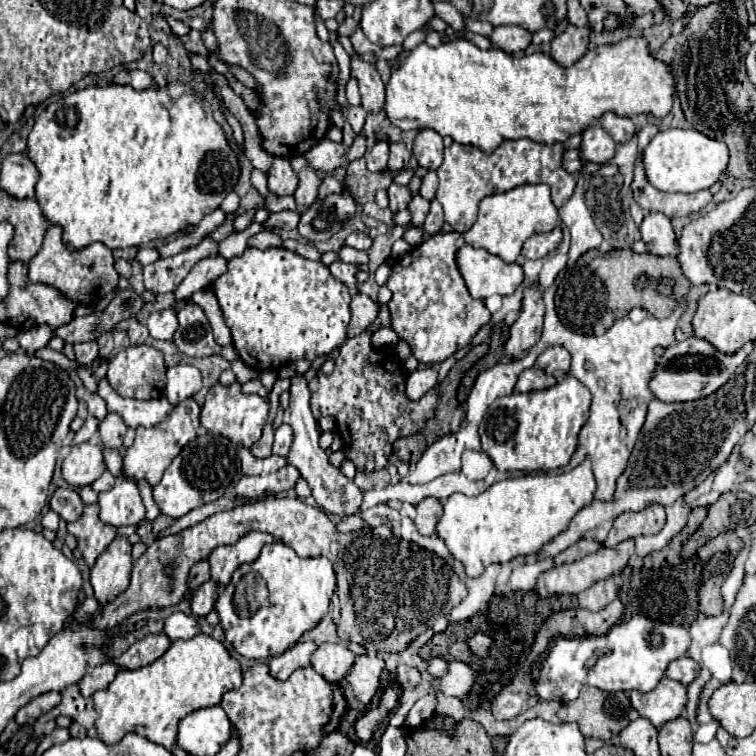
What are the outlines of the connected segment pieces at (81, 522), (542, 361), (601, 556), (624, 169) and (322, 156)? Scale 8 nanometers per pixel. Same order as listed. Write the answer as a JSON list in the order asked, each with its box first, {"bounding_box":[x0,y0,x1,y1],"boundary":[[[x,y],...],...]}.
[{"bounding_box":[67,506,117,568],"boundary":[[[85,506],[79,520],[67,524],[67,532],[77,538],[77,548],[83,552],[83,560],[89,568],[93,568],[99,554],[111,544],[117,536],[117,528],[111,524],[103,524],[99,520],[99,506]]]},{"bounding_box":[537,346,571,380],"boundary":[[[553,346],[547,348],[543,354],[537,358],[537,366],[543,368],[547,374],[555,376],[557,380],[563,380],[569,374],[571,366],[571,354],[563,346]]]},{"bounding_box":[537,540,635,596],"boundary":[[[625,540],[625,542],[621,542],[621,544],[615,546],[615,548],[605,548],[605,546],[601,546],[597,552],[593,552],[593,554],[581,558],[581,560],[575,560],[573,564],[555,566],[553,570],[541,574],[541,578],[539,578],[539,582],[537,582],[537,592],[539,592],[541,596],[579,594],[579,592],[583,592],[585,588],[589,588],[591,584],[595,584],[595,582],[599,582],[599,580],[607,580],[607,578],[619,574],[619,572],[627,566],[627,562],[629,562],[629,558],[631,558],[633,552],[635,552],[635,542],[633,542],[633,540]]]},{"bounding_box":[613,136,637,180],"boundary":[[[633,136],[627,144],[617,146],[615,156],[613,156],[613,164],[619,166],[621,174],[623,174],[627,180],[631,180],[633,166],[635,166],[635,158],[637,158],[637,138]]]},{"bounding_box":[305,138,345,172],"boundary":[[[323,138],[317,142],[311,150],[305,152],[305,160],[313,170],[323,170],[323,172],[333,172],[339,166],[345,166],[345,144],[331,142],[329,138]]]}]

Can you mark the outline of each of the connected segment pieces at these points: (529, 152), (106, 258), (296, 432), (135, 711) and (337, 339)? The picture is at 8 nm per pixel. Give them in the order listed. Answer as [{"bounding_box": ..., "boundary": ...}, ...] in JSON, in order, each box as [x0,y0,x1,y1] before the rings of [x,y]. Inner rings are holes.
[{"bounding_box":[437,138,575,232],"boundary":[[[529,138],[505,140],[493,154],[485,154],[475,146],[453,142],[449,148],[445,148],[445,160],[437,170],[437,200],[443,206],[445,222],[449,222],[457,232],[467,232],[471,224],[475,224],[477,206],[485,196],[507,192],[521,184],[547,184],[551,188],[553,204],[561,208],[575,190],[575,178],[561,166],[563,152],[563,144],[539,144]]]},{"bounding_box":[27,224,119,304],"boundary":[[[51,224],[47,230],[47,236],[43,240],[43,248],[37,252],[37,256],[27,264],[29,266],[29,280],[35,284],[47,284],[57,288],[65,298],[73,300],[75,304],[97,304],[103,296],[113,292],[119,282],[119,274],[115,270],[115,258],[111,248],[107,248],[101,242],[95,242],[83,250],[69,250],[61,242],[61,226]]]},{"bounding_box":[283,376,361,514],"boundary":[[[295,376],[291,378],[291,404],[285,410],[285,418],[283,422],[291,426],[293,430],[293,444],[291,450],[287,454],[287,462],[295,468],[299,468],[299,474],[307,480],[311,494],[315,498],[315,502],[331,514],[357,514],[359,506],[361,506],[361,490],[355,486],[353,480],[349,480],[347,476],[343,476],[339,472],[337,466],[329,464],[329,458],[325,454],[325,450],[319,448],[319,428],[317,428],[317,420],[311,414],[309,408],[309,388],[307,388],[307,380],[303,376]]]},{"bounding_box":[93,632,241,750],"boundary":[[[203,632],[191,640],[175,640],[173,646],[153,664],[137,670],[121,670],[109,688],[93,694],[97,738],[105,744],[117,744],[127,732],[139,732],[151,742],[171,750],[183,716],[199,708],[217,706],[227,690],[239,686],[241,666],[229,656],[221,642]]]},{"bounding_box":[211,248,351,372],"boundary":[[[247,248],[241,256],[229,260],[227,272],[211,284],[211,290],[219,300],[227,326],[231,328],[233,346],[239,358],[259,372],[277,370],[297,360],[317,360],[321,356],[335,360],[347,340],[347,326],[351,320],[351,296],[347,286],[337,282],[323,262],[301,258],[285,248]]]}]

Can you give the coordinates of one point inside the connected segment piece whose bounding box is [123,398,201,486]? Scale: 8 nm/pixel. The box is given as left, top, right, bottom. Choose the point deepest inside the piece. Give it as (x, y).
(154, 448)

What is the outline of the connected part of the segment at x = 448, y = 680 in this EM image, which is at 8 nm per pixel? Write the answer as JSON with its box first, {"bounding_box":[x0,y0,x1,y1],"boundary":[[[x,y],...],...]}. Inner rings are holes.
{"bounding_box":[437,662,477,698],"boundary":[[[451,662],[449,664],[449,672],[445,678],[439,678],[437,682],[437,690],[445,692],[447,696],[455,696],[455,698],[467,698],[473,684],[475,684],[477,672],[471,670],[467,664],[463,662]]]}

